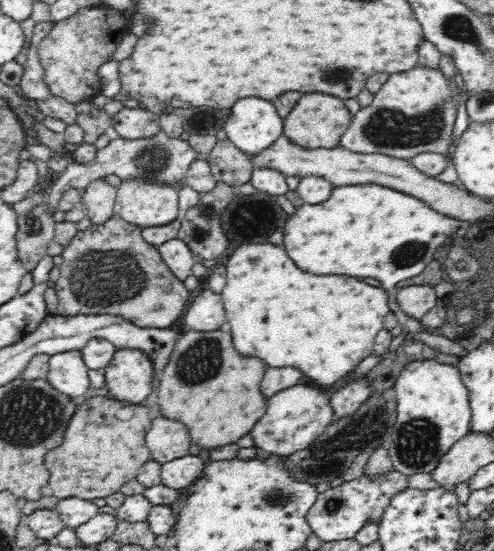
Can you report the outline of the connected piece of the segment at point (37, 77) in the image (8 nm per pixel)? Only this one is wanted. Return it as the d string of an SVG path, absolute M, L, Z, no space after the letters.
M50 25L36 26L30 38L28 48L28 62L24 64L23 75L20 81L20 92L32 103L45 101L54 97L48 88L45 78L46 73L38 56L38 44L51 32Z

